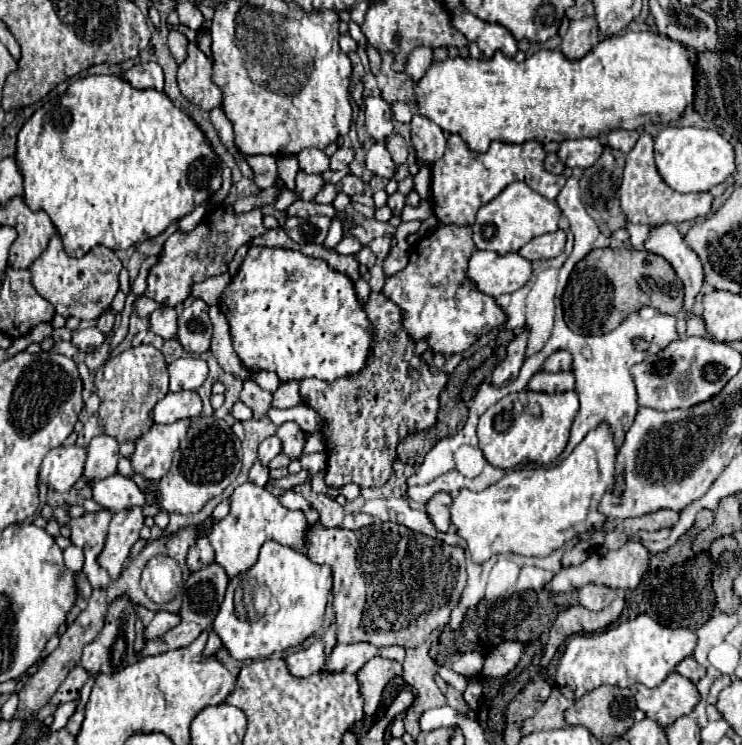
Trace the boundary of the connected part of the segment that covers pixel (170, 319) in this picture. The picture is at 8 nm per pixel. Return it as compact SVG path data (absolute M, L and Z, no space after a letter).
M164 306L150 314L150 330L160 338L174 338L176 336L176 308Z

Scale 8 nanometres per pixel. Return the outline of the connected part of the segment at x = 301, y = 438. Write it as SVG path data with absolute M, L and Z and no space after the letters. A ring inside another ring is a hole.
M285 422L278 428L276 436L282 440L282 452L290 458L302 458L304 456L304 444L306 444L306 434L302 428L298 428L296 422Z

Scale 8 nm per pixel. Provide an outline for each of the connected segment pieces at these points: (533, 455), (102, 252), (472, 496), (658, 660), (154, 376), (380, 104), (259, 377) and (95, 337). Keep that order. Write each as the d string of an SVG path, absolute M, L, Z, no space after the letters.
M524 390L520 394L508 394L480 416L480 422L478 422L480 448L486 456L486 460L496 468L514 468L518 464L530 464L530 462L552 464L552 462L556 462L556 458L562 454L562 450L568 444L570 428L572 428L576 412L578 412L578 394L574 390L560 392L560 394L544 394L544 392L530 392L530 390Z
M54 234L48 242L48 248L40 254L38 260L30 266L30 276L36 292L46 298L58 314L70 318L76 316L80 320L92 320L98 318L112 302L112 298L118 292L118 272L122 268L122 262L114 254L114 250L104 246L94 246L88 254L74 260L64 254L60 236Z
M602 424L600 428L588 432L588 436L574 448L574 452L562 464L508 471L502 480L498 480L496 484L492 484L482 492L470 492L466 488L460 490L458 496L452 498L450 522L456 534L466 540L474 564L484 564L490 556L508 552L520 556L548 556L574 536L588 532L604 522L604 514L598 512L598 504L604 492L610 486L622 490L620 484L614 484L614 462L616 462L616 448L612 442L612 434L610 428Z
M640 614L634 620L622 622L598 634L570 636L558 662L556 688L568 700L576 700L602 684L620 688L644 684L648 688L656 688L670 672L674 672L680 660L692 656L694 646L696 634L692 630L666 628L662 624L656 624L650 616Z
M140 344L136 348L130 348L116 358L110 358L102 368L102 382L94 382L94 392L100 398L100 410L98 420L106 434L116 436L118 442L136 440L142 432L146 432L152 426L150 410L156 404L156 400L164 398L168 394L168 372L164 356L158 348L150 344Z
M372 94L372 96L364 98L364 106L366 106L368 134L374 140L384 142L392 134L392 110L390 110L390 104L382 96Z
M256 372L254 380L258 382L258 386L262 390L266 390L266 388L278 388L280 386L280 378L274 372Z
M84 328L84 330L78 330L74 336L72 336L72 344L82 350L84 354L92 352L94 348L98 348L106 338L102 336L102 332L98 328Z

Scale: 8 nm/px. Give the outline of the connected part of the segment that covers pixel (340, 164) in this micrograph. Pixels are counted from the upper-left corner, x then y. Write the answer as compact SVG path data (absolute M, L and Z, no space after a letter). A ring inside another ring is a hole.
M342 146L338 148L332 158L330 158L330 168L332 170L344 170L348 168L348 164L354 160L354 148L348 148L348 146Z

